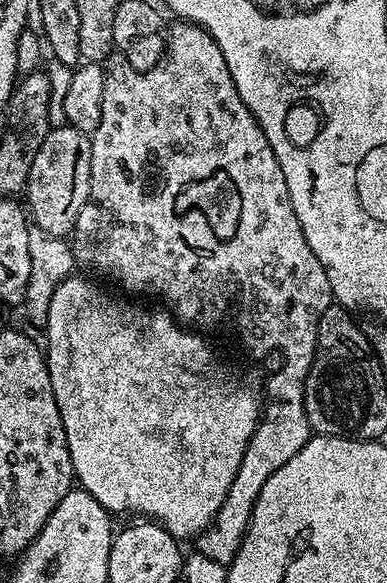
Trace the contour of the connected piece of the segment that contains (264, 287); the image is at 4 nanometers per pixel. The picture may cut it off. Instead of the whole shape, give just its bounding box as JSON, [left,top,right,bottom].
[69,21,333,565]

